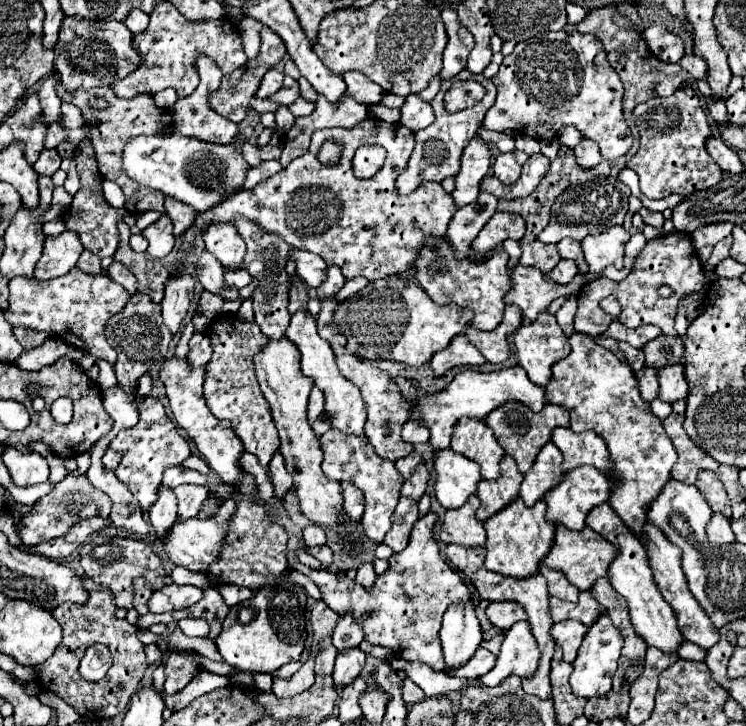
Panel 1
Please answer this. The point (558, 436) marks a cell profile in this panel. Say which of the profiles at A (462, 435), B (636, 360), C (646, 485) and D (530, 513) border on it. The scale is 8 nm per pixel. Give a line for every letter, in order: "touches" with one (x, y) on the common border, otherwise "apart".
A: apart
B: apart
C: touches (602, 438)
D: apart

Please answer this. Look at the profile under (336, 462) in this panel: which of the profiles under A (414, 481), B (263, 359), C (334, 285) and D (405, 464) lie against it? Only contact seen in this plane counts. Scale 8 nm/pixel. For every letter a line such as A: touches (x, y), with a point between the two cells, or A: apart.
A: touches (401, 487)
B: touches (322, 461)
C: touches (376, 452)
D: touches (398, 471)

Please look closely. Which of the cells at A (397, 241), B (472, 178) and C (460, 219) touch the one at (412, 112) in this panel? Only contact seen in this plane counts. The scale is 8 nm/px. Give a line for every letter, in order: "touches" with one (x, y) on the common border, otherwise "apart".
A: touches (406, 126)
B: apart
C: apart

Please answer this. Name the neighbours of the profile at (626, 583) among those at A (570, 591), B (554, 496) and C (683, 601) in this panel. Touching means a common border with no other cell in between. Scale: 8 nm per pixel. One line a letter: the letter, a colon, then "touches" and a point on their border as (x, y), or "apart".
A: apart
B: touches (591, 510)
C: touches (661, 594)

